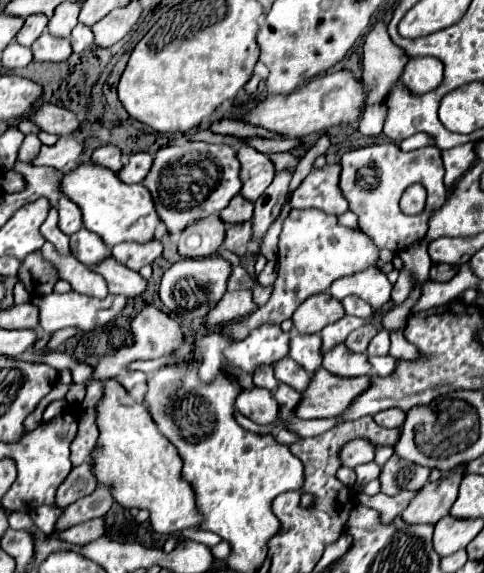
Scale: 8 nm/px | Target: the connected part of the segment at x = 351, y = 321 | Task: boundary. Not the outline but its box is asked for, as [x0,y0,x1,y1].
[320,316,372,352]

